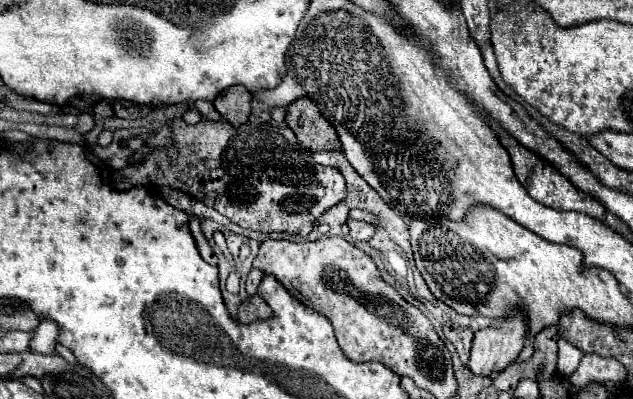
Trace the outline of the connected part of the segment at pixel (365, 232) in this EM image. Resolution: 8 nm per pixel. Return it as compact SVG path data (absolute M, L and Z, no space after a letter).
M348 218L346 224L348 224L348 228L350 228L350 238L352 238L354 242L366 242L366 240L370 240L370 238L374 236L374 232L376 232L376 226L366 224L366 222L360 222L360 220Z

